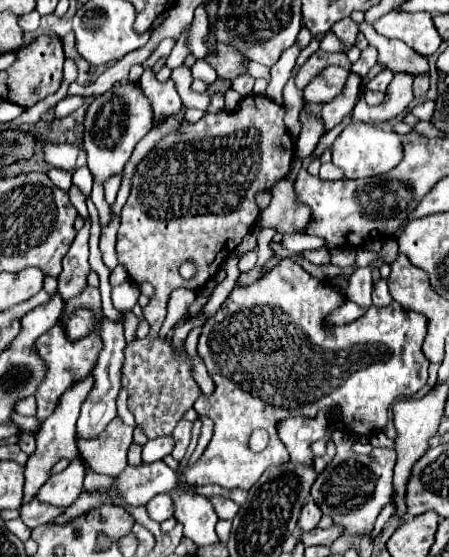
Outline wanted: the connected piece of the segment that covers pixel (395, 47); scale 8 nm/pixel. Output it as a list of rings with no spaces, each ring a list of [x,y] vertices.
[[[366,21],[358,25],[358,31],[368,39],[372,47],[378,49],[378,63],[384,63],[390,71],[394,73],[404,71],[412,75],[428,71],[428,59],[424,55],[418,55],[414,49],[406,47],[402,41],[394,41],[378,35]]]

